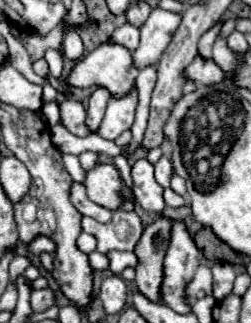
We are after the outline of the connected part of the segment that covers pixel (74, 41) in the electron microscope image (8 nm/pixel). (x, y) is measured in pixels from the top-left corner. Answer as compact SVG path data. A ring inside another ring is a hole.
M73 28L67 30L65 40L63 40L63 52L65 52L65 56L71 58L71 60L77 60L77 58L83 56L83 42L81 42L81 38L77 36L77 30L73 30Z

